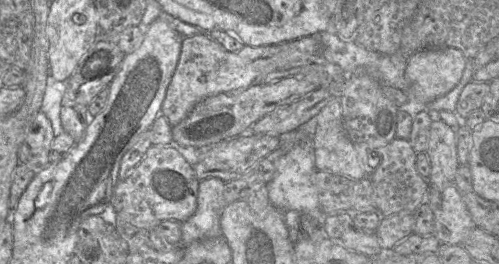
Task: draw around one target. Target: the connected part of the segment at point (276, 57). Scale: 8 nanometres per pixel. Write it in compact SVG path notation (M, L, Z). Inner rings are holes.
M199 32L185 37L177 67L167 87L161 105L161 114L172 127L180 123L194 106L206 97L245 89L261 82L266 76L285 65L309 55L321 55L322 44L318 36L305 36L297 40L270 45L244 45L238 52L229 52L208 33Z

